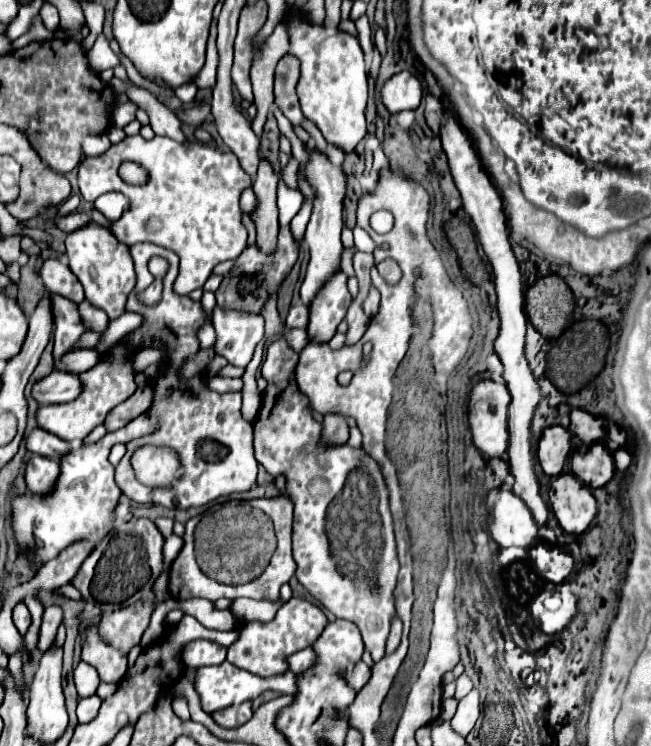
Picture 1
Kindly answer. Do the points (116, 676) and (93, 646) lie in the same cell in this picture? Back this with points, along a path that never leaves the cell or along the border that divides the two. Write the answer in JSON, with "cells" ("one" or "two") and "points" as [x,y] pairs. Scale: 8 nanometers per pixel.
{"cells":"one","points":[[104,659]]}

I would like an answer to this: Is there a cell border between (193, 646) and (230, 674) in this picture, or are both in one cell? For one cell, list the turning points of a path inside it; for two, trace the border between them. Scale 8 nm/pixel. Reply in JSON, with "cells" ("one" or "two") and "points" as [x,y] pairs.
{"cells":"two","points":[[194,671],[201,666],[218,666],[219,664],[221,664],[222,659],[225,659]]}

